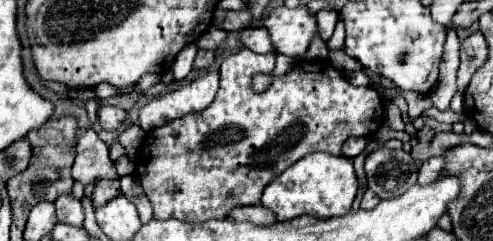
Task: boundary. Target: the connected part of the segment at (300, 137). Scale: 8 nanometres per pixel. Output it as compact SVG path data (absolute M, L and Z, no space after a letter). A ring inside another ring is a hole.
M241 49L239 53L235 55L229 55L223 63L221 63L221 85L219 85L219 91L217 91L217 97L215 101L199 111L199 113L191 113L191 115L185 115L185 117L179 117L179 119L173 119L171 123L165 123L163 127L157 127L153 129L151 133L147 133L147 139L145 139L145 145L141 149L141 161L137 165L137 179L141 181L143 185L143 191L145 195L149 197L151 205L153 205L153 211L155 211L155 219L179 219L179 221L189 221L189 223L201 223L201 221L207 221L207 219L225 219L229 215L229 211L233 207L239 207L239 205L255 205L259 199L261 199L261 193L263 189L273 181L277 179L289 165L293 165L295 161L303 159L305 155L309 153L315 153L315 151L327 151L327 153L333 153L333 155L339 155L341 153L341 145L345 143L347 137L371 137L381 125L383 125L383 119L385 119L385 105L383 105L383 99L381 95L373 89L373 87L355 87L351 85L343 75L341 71L337 71L329 61L303 61L303 63L297 63L291 71L287 71L283 77L273 77L273 85L263 91L263 93L255 93L251 89L251 79L255 73L273 73L275 69L275 53L271 55L257 55L249 49Z

